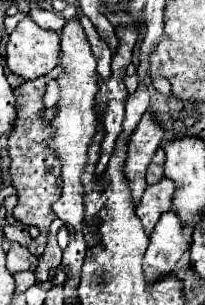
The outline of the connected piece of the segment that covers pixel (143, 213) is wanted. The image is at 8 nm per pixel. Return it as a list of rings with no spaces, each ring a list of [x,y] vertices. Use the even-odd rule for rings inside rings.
[[[164,178],[158,184],[146,188],[144,198],[136,208],[136,216],[142,220],[146,236],[152,234],[156,222],[160,220],[160,214],[172,210],[172,194],[174,194],[174,182],[170,178]]]

